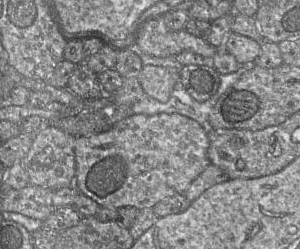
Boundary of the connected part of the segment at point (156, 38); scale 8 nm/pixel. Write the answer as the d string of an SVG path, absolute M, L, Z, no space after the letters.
M165 21L151 22L140 34L137 50L154 57L174 57L183 51L213 57L219 50L206 39L196 37L185 29L169 31Z

